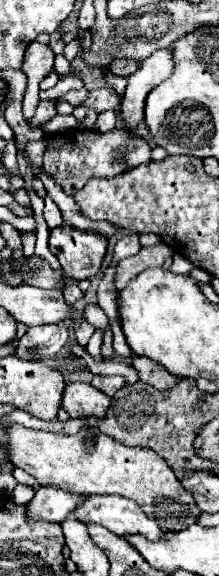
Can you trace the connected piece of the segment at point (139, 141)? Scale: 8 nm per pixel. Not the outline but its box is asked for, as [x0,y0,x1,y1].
[44,128,150,194]

